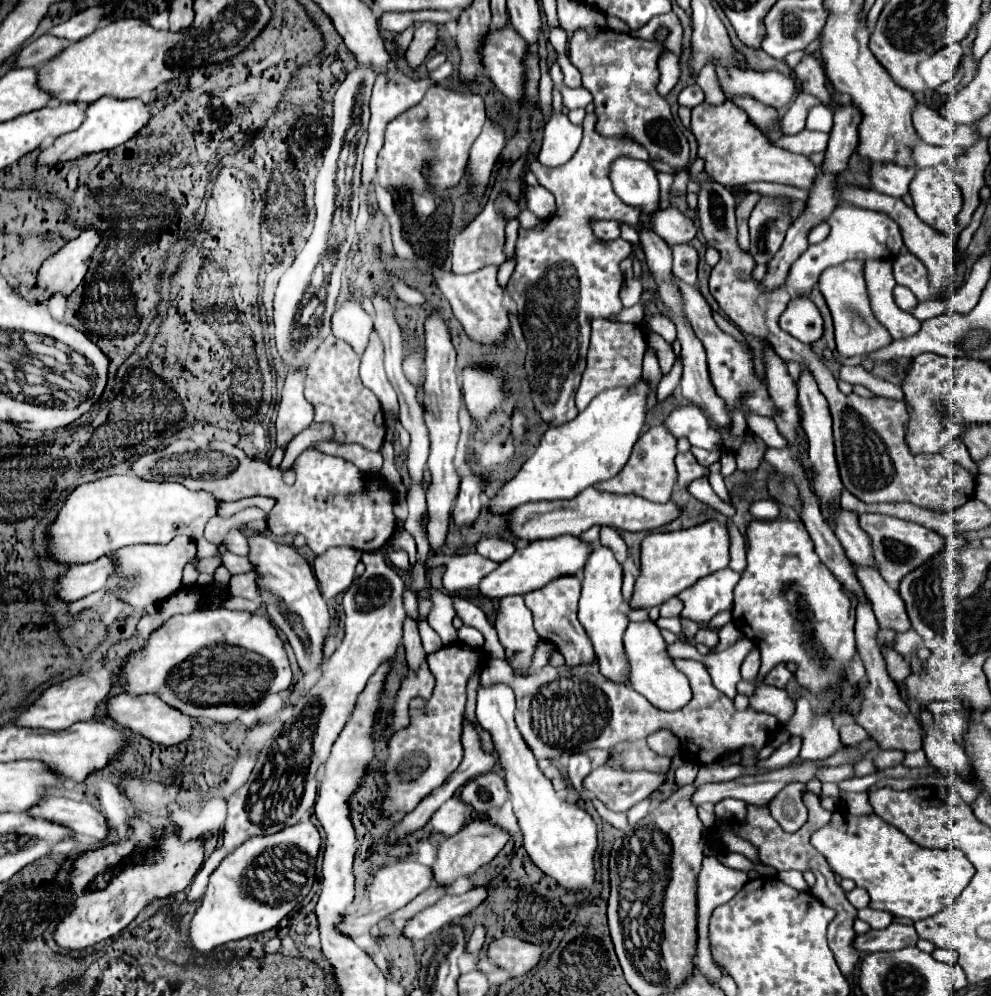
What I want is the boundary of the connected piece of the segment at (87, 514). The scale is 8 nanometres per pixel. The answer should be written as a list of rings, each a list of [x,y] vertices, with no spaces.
[[[134,474],[106,476],[74,488],[54,522],[46,528],[46,552],[62,566],[86,564],[134,544],[166,544],[178,534],[200,538],[218,500],[206,492],[192,492],[174,482],[150,482]]]

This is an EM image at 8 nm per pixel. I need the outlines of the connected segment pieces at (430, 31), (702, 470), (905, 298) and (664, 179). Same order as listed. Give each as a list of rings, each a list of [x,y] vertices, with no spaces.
[[[422,22],[422,26],[416,28],[414,38],[412,38],[412,42],[410,42],[410,46],[408,46],[406,54],[404,54],[404,60],[408,62],[408,66],[410,66],[412,70],[416,70],[416,68],[424,62],[428,50],[436,44],[436,38],[438,38],[438,34],[436,34],[436,24],[432,24],[432,22]]]
[[[692,452],[676,456],[676,472],[678,472],[678,482],[676,482],[678,490],[688,490],[688,486],[694,480],[710,476],[710,470],[704,466],[700,466],[696,462],[696,458],[692,456]]]
[[[896,286],[896,288],[894,288],[894,302],[896,302],[902,310],[910,310],[910,308],[914,308],[914,306],[918,304],[916,296],[912,294],[912,290],[910,290],[910,288],[904,288],[904,286]]]
[[[658,174],[658,180],[660,180],[660,194],[662,194],[662,202],[660,202],[660,208],[666,208],[668,206],[668,190],[672,186],[672,176],[670,174]]]

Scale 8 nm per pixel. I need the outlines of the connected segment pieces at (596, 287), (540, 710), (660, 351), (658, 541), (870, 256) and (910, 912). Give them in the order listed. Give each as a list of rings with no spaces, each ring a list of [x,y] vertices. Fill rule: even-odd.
[[[586,114],[584,122],[584,138],[572,160],[568,164],[562,164],[562,168],[544,168],[540,162],[530,162],[530,170],[536,176],[538,184],[542,184],[546,190],[550,190],[556,198],[556,212],[544,220],[542,224],[534,228],[520,228],[518,230],[518,242],[516,242],[516,268],[508,280],[506,292],[512,296],[512,300],[518,304],[518,318],[528,342],[526,352],[526,368],[532,368],[530,372],[530,388],[532,388],[532,400],[536,406],[536,412],[540,414],[542,422],[548,426],[558,426],[568,420],[572,420],[578,410],[574,406],[574,394],[580,384],[582,372],[586,368],[586,352],[590,342],[590,320],[592,318],[610,318],[612,314],[620,312],[620,288],[624,282],[624,276],[618,268],[618,264],[630,256],[632,246],[630,242],[618,238],[612,242],[598,240],[590,230],[590,220],[618,220],[618,222],[636,222],[636,210],[626,206],[614,192],[612,184],[608,180],[608,170],[612,160],[618,156],[632,156],[640,160],[648,160],[648,152],[644,146],[636,144],[634,140],[612,140],[606,136],[600,136],[596,132],[596,116]]]
[[[596,658],[592,664],[582,664],[582,666],[544,666],[540,672],[530,674],[530,676],[514,676],[512,670],[484,670],[480,676],[482,684],[492,684],[492,682],[504,682],[508,686],[514,688],[516,694],[516,726],[522,732],[526,744],[532,748],[536,760],[544,760],[544,758],[560,758],[562,754],[576,754],[576,752],[588,752],[594,748],[600,750],[612,750],[618,742],[624,740],[646,740],[648,734],[658,732],[658,730],[670,730],[678,740],[680,740],[680,756],[694,760],[696,764],[712,764],[716,760],[720,760],[722,756],[726,756],[728,752],[736,752],[742,748],[754,748],[760,750],[764,748],[774,734],[780,728],[780,722],[766,712],[756,712],[752,708],[748,710],[738,710],[734,706],[734,700],[730,700],[728,696],[724,696],[722,692],[718,692],[712,686],[712,680],[708,676],[708,670],[704,666],[704,662],[696,662],[690,658],[676,658],[674,660],[676,668],[680,668],[680,672],[686,674],[686,678],[690,680],[692,686],[692,700],[688,706],[672,710],[672,712],[664,712],[656,706],[652,706],[644,696],[640,696],[636,690],[632,690],[630,686],[626,686],[624,682],[614,682],[608,680],[600,674],[600,668],[596,664]]]
[[[654,332],[649,334],[647,340],[649,346],[654,348],[656,352],[662,374],[666,375],[669,373],[676,360],[676,355],[672,349],[672,346]]]
[[[704,522],[678,532],[652,532],[642,540],[640,546],[640,574],[634,584],[630,608],[652,608],[664,604],[668,598],[678,596],[682,590],[692,586],[706,574],[728,566],[728,532],[720,522]]]
[[[836,206],[828,216],[830,234],[820,242],[806,248],[806,252],[792,264],[786,286],[792,288],[794,294],[810,294],[818,276],[824,268],[842,264],[846,260],[894,260],[904,250],[904,238],[900,226],[894,220],[888,220],[882,212],[872,212],[856,206]]]
[[[838,808],[830,824],[814,832],[812,846],[824,854],[834,874],[850,878],[856,886],[868,890],[870,908],[886,910],[892,916],[904,916],[914,922],[950,906],[974,876],[974,866],[960,850],[920,848],[876,814],[856,818]]]

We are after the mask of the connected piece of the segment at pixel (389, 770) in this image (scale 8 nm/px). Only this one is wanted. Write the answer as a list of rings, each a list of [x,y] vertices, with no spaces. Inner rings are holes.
[[[460,642],[454,644],[454,646],[440,648],[434,654],[428,654],[428,666],[430,666],[430,670],[436,678],[436,688],[434,688],[434,694],[428,702],[422,702],[422,700],[410,702],[412,724],[408,728],[400,730],[400,732],[396,732],[388,740],[388,760],[386,760],[386,766],[384,766],[386,794],[382,796],[380,802],[372,802],[372,804],[378,804],[376,810],[380,812],[382,818],[388,818],[388,816],[394,816],[394,814],[406,814],[406,812],[414,810],[416,804],[424,796],[428,796],[428,792],[432,792],[434,788],[444,784],[448,774],[454,772],[460,766],[462,756],[464,756],[460,732],[462,732],[462,712],[464,712],[464,704],[466,704],[466,680],[482,660],[484,660],[482,650],[474,650],[474,648],[460,644]]]

